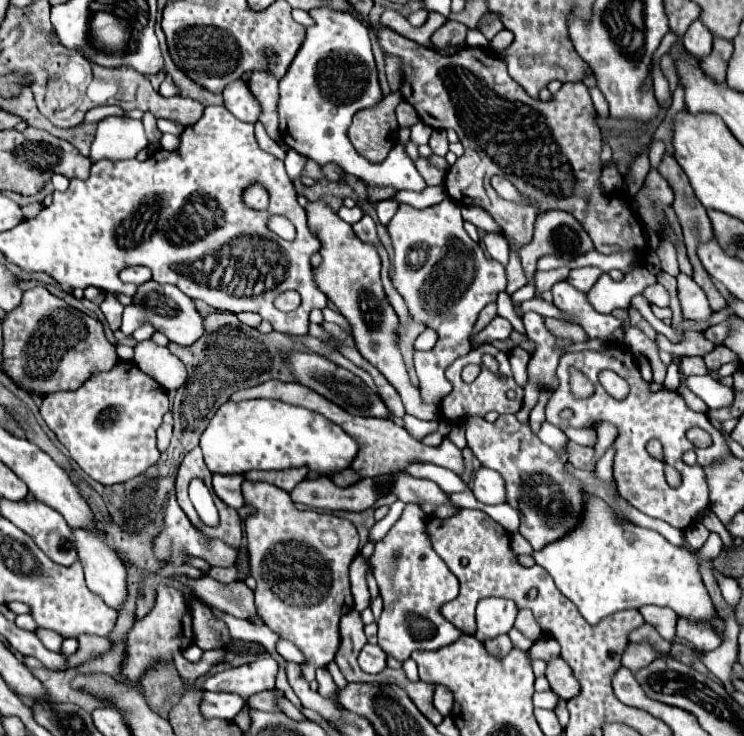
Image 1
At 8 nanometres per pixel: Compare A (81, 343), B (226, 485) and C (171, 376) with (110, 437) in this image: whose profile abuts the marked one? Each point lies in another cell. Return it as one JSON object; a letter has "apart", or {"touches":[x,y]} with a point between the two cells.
{"A":{"touches":[81,383]},"B":"apart","C":{"touches":[153,376]}}

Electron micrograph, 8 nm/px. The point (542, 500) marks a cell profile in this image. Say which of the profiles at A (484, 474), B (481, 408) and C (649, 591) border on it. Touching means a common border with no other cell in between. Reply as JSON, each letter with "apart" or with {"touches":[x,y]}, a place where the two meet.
{"A":{"touches":[502,479]},"B":{"touches":[473,415]},"C":{"touches":[569,529]}}

